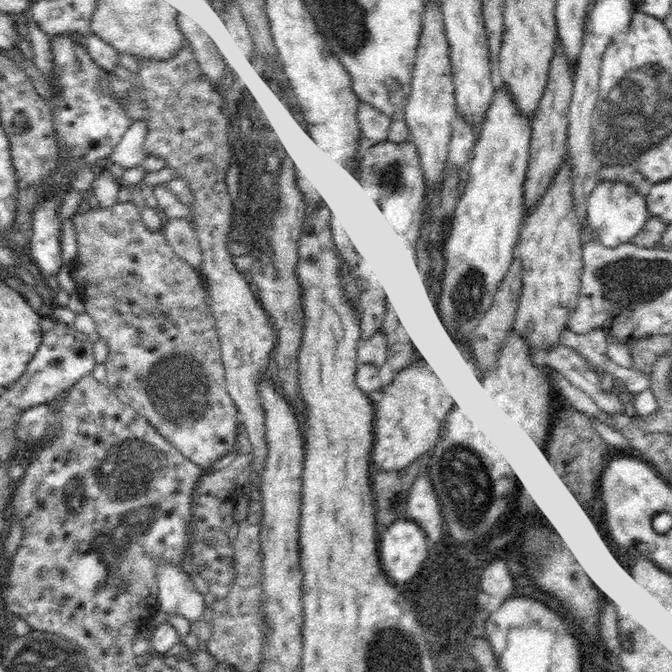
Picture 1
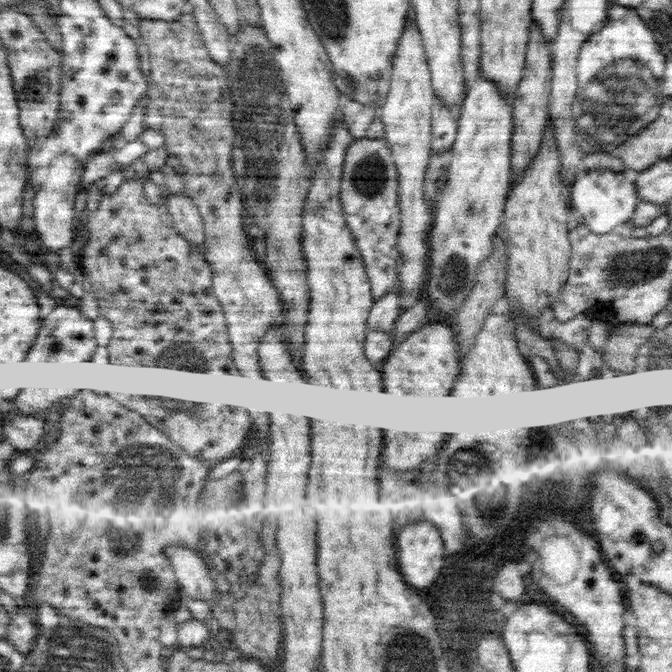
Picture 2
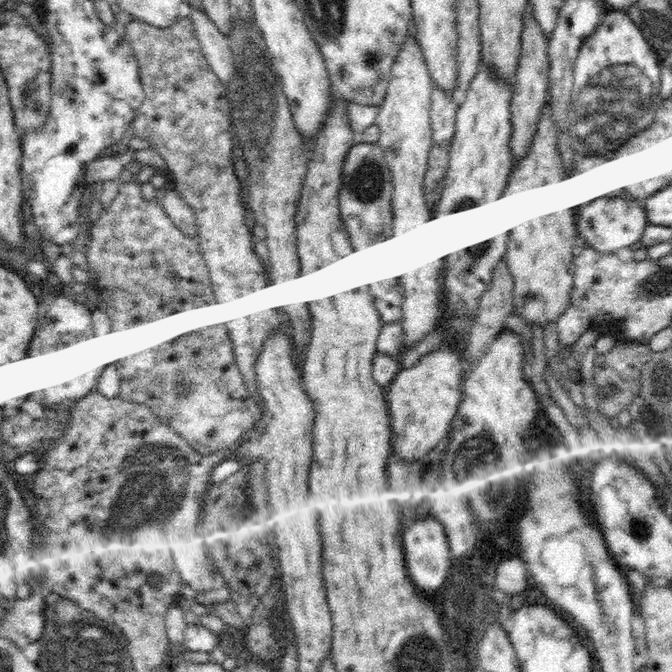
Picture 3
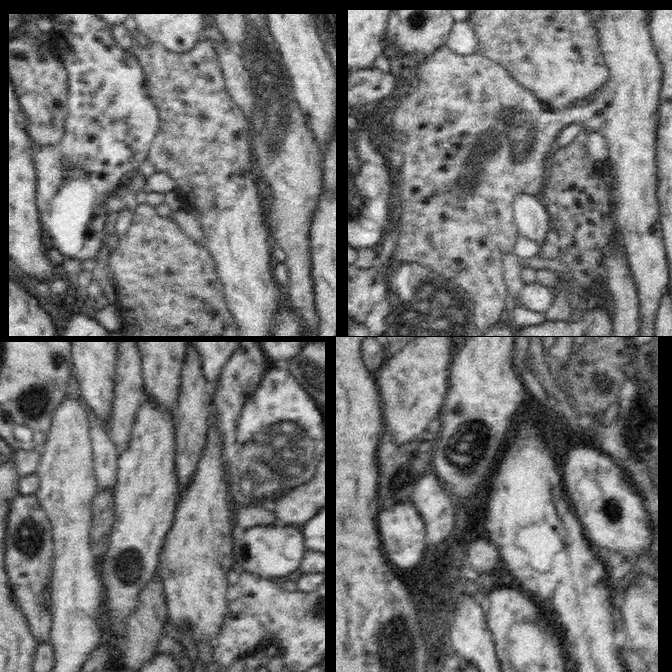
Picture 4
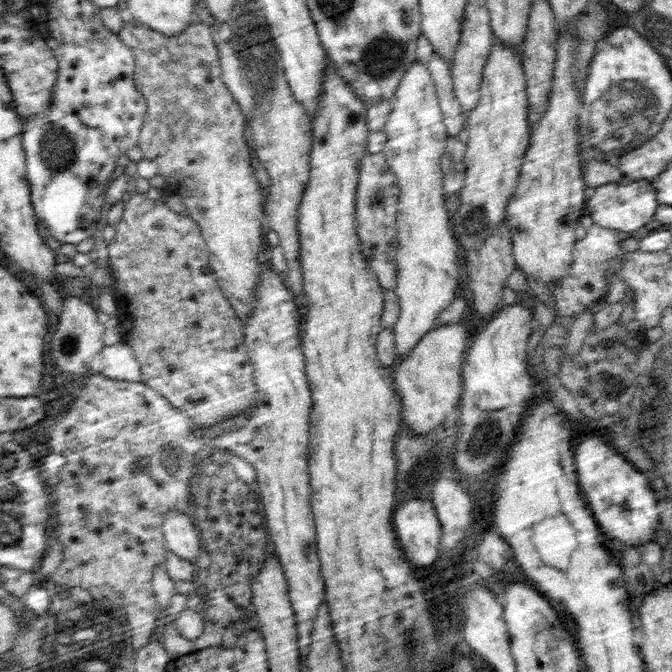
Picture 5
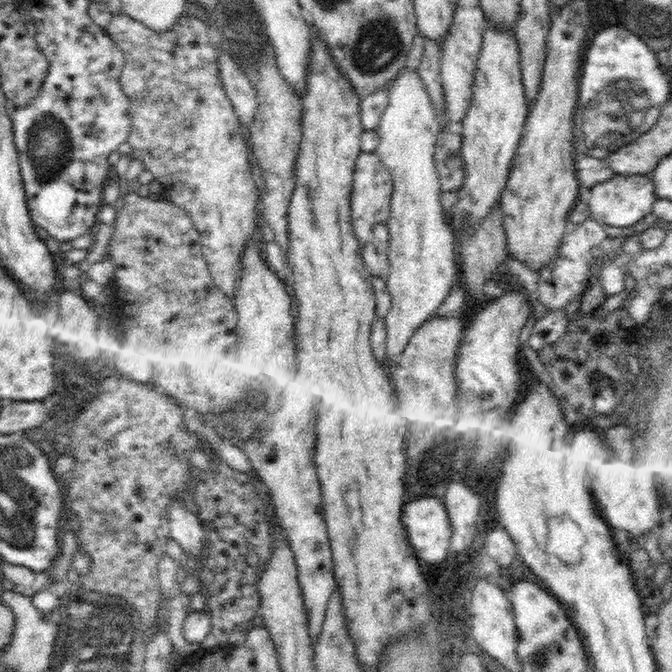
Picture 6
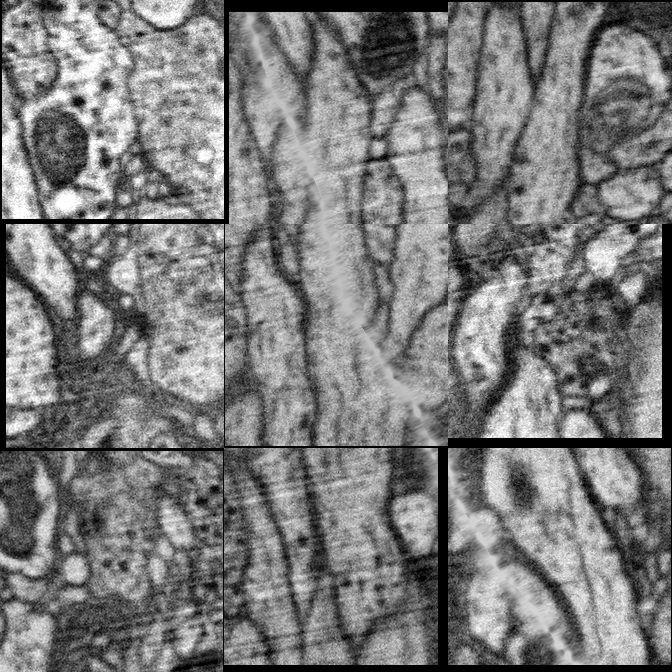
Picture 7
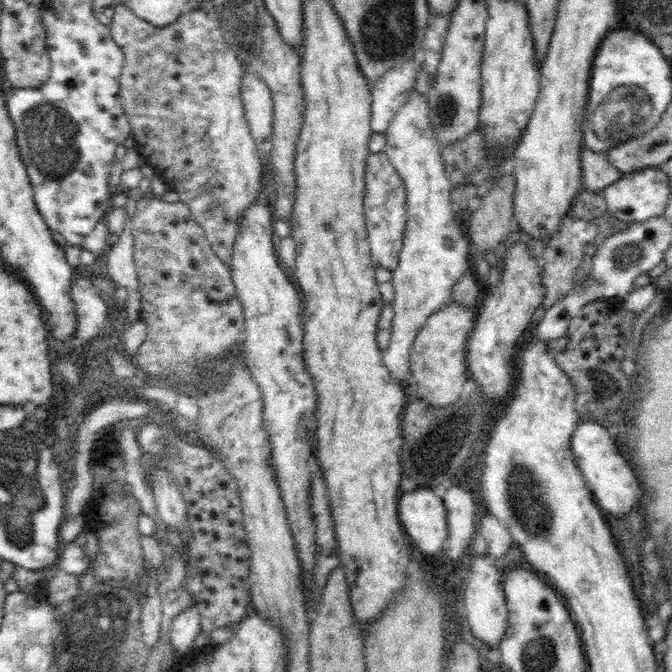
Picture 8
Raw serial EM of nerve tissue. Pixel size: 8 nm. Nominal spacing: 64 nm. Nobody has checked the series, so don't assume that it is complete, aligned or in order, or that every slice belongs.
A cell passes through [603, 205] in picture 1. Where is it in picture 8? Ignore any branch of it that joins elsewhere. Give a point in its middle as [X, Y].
[639, 197]

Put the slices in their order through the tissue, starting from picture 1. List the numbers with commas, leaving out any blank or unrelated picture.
1, 2, 3, 4, 5, 6, 7, 8

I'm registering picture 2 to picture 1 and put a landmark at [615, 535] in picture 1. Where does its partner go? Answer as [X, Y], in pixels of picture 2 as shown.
[609, 560]

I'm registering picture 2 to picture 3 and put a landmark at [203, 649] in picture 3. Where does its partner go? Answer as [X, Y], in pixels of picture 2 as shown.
[199, 643]

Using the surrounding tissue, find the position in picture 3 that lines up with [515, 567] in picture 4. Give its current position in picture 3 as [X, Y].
[540, 583]

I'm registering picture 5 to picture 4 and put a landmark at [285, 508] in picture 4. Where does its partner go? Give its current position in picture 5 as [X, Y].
[633, 166]

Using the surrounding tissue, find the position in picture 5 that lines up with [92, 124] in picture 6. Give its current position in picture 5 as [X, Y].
[99, 126]

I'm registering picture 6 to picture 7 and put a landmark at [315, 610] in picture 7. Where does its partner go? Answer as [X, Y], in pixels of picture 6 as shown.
[330, 614]

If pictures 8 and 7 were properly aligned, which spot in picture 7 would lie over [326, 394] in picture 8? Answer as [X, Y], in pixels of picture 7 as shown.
[329, 398]

